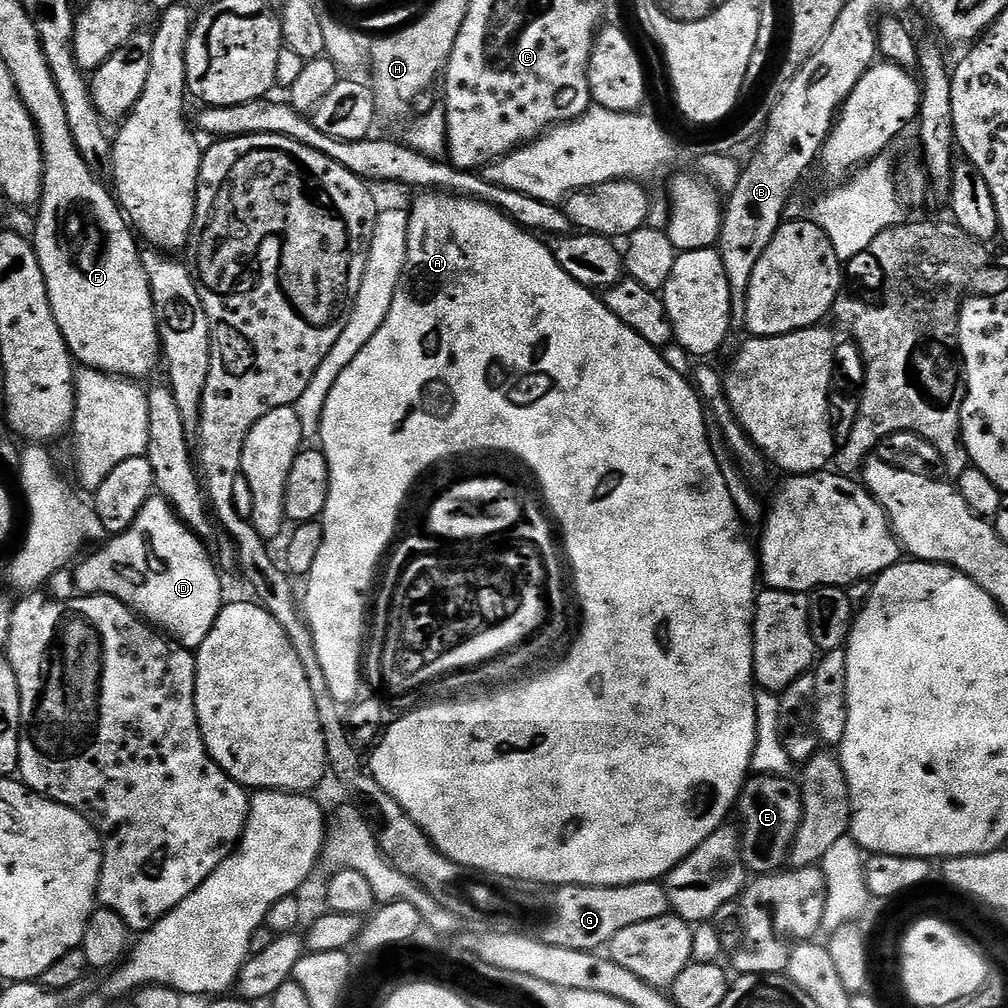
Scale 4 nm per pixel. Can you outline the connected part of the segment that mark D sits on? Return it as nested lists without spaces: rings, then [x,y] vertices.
[[[153,495],[152,499],[142,506],[142,510],[138,510],[138,518],[134,518],[134,522],[126,531],[115,533],[111,539],[97,547],[101,548],[93,556],[85,555],[75,565],[75,591],[80,594],[118,598],[127,608],[143,617],[151,627],[171,637],[181,648],[198,649],[202,642],[206,642],[206,634],[210,634],[221,608],[226,603],[224,588],[220,585],[221,573],[218,571],[217,561],[213,553],[211,556],[204,549],[204,544],[205,541],[201,537],[191,532],[176,517],[175,510],[164,501],[163,496]]]

